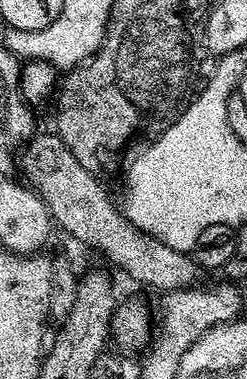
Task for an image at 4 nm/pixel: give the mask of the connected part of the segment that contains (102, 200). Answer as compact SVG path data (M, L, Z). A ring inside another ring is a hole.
M53 131L41 132L31 136L21 145L16 156L16 168L19 173L22 171L23 177L21 176L21 179L33 188L38 197L46 204L46 208L50 212L50 219L57 227L59 224L72 239L102 251L116 267L123 268L132 279L139 280L140 283L147 284L150 288L169 290L171 288L188 288L199 283L200 269L194 261L193 255L172 250L172 246L140 231L127 218L125 211L121 207L116 208L110 201L105 186L94 177L97 175L91 169L80 166L80 162L76 162L76 158L68 150L68 146L64 146L60 137Z

